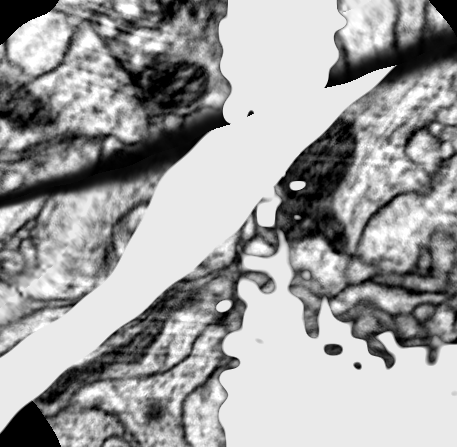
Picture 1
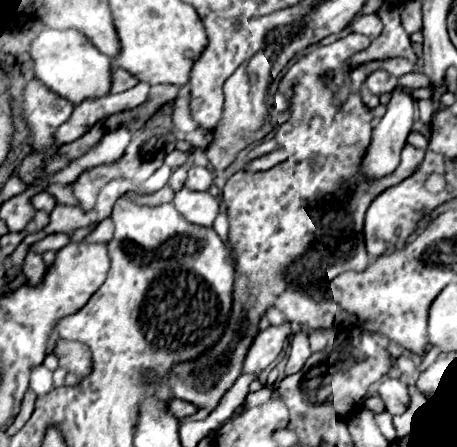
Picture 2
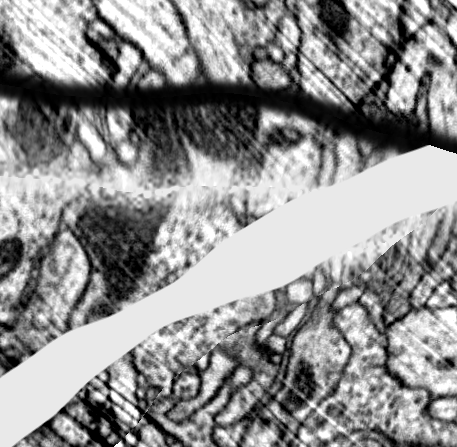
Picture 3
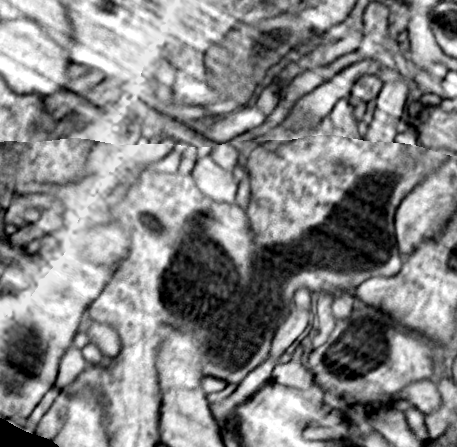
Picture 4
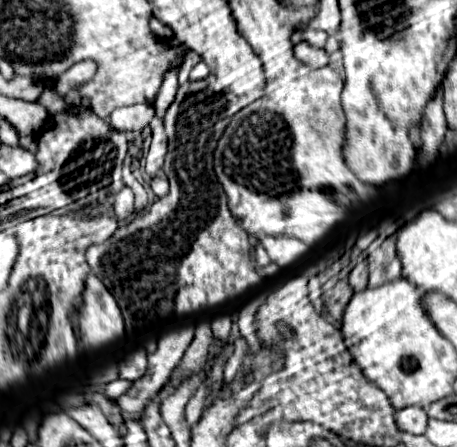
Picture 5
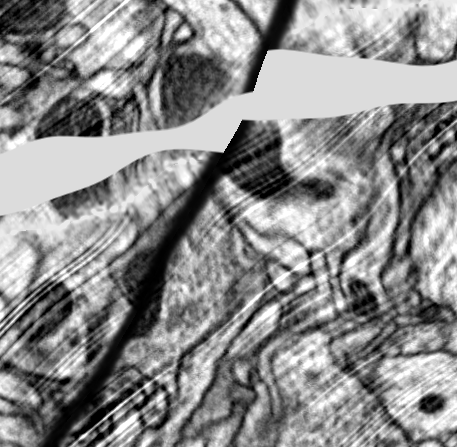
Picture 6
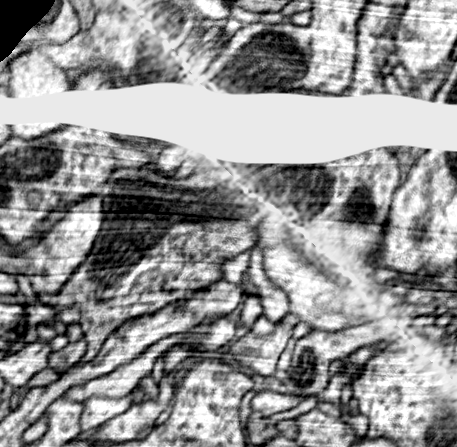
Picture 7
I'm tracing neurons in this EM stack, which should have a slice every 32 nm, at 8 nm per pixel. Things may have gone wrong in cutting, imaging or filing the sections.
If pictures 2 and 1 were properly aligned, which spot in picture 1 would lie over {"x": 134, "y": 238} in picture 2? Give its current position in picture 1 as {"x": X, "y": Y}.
{"x": 332, "y": 251}

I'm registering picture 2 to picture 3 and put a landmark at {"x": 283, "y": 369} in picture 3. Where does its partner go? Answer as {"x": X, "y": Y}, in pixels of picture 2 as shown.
{"x": 284, "y": 68}

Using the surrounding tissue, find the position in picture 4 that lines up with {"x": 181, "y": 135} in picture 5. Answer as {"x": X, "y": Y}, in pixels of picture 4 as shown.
{"x": 258, "y": 336}

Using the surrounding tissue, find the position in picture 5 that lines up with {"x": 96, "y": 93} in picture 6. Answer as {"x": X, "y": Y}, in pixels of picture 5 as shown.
{"x": 112, "y": 129}

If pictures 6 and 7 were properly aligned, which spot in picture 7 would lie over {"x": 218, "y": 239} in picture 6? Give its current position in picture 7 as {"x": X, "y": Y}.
{"x": 228, "y": 251}

